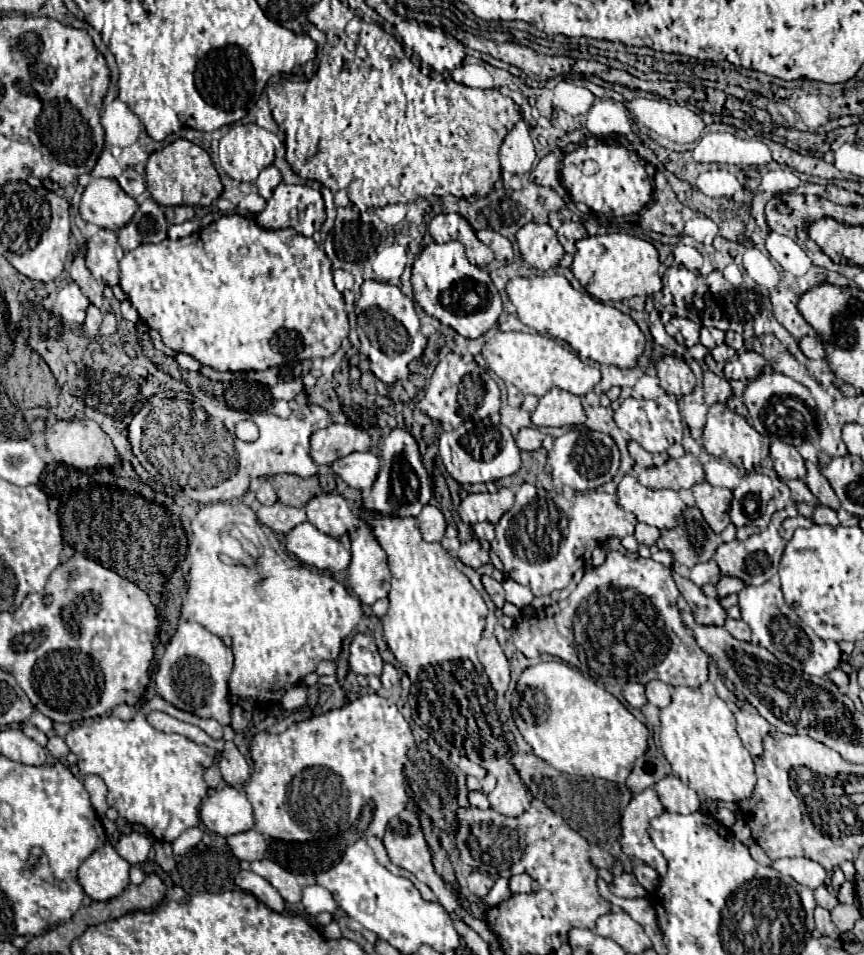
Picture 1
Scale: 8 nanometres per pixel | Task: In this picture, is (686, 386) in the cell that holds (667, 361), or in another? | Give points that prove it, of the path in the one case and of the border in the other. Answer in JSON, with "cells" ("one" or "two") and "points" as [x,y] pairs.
{"cells":"one","points":[[683,377]]}

